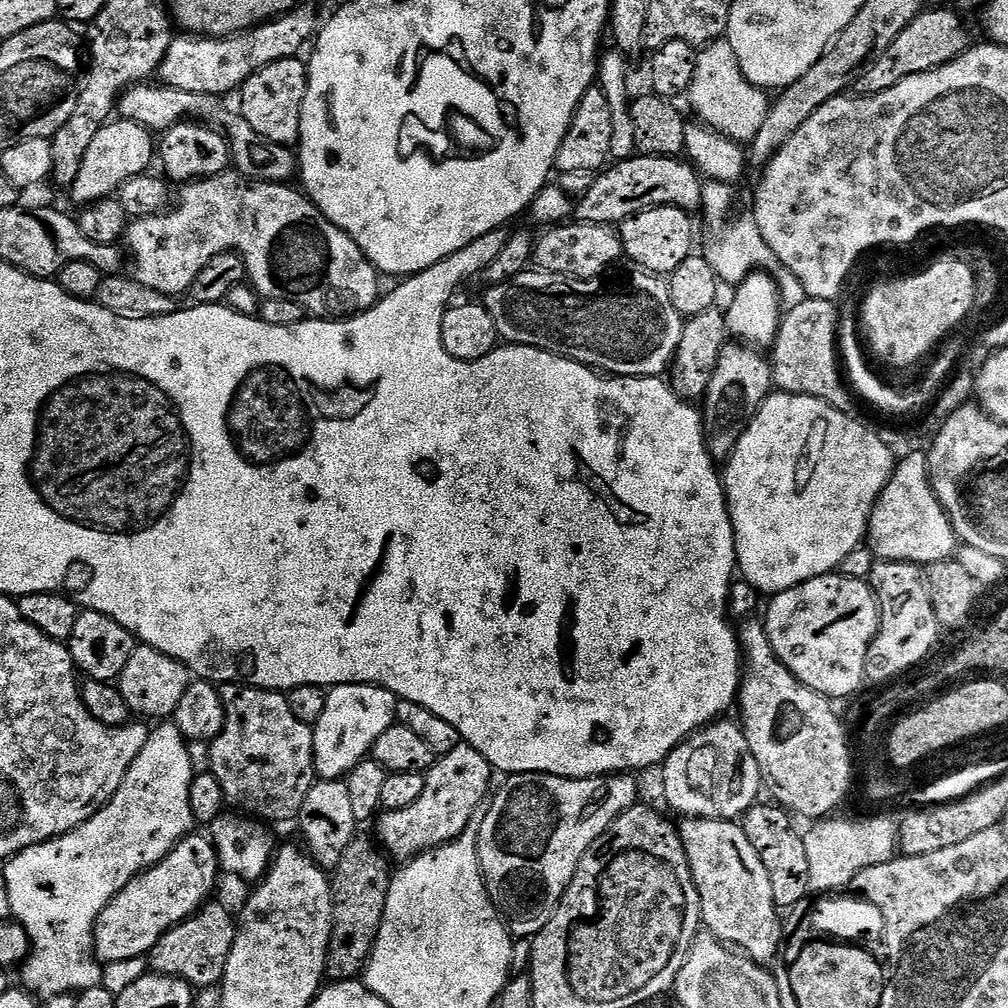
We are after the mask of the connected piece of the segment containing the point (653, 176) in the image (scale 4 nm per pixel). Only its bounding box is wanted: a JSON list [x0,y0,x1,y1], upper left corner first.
[574,154,705,226]

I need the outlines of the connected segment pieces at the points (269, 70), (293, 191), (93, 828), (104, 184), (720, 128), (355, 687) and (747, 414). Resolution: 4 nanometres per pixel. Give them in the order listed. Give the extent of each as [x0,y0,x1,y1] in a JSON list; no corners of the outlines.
[[239,57,308,147],[126,170,382,319],[3,722,194,998],[70,118,154,206],[686,42,770,142],[312,684,398,780],[702,342,773,462]]

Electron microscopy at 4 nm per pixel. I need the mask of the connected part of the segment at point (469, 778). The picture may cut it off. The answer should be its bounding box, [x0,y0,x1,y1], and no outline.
[375,742,494,862]

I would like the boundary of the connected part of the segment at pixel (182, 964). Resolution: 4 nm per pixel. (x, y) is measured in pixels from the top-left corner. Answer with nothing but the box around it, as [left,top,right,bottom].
[146,902,237,989]

